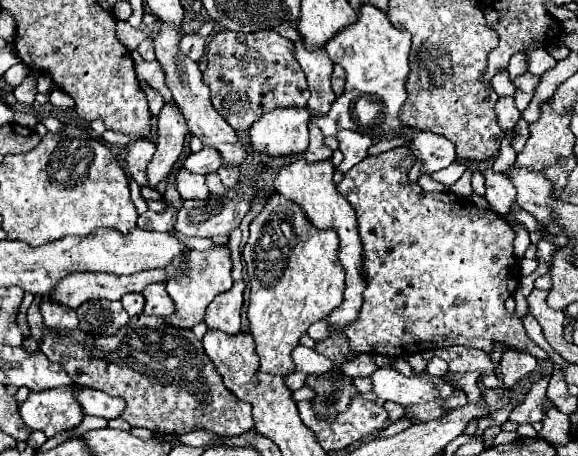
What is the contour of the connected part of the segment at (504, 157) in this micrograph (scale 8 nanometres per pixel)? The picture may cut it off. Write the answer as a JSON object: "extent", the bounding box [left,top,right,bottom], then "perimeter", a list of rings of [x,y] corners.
{"extent":[494,132,516,172],"perimeter":[[[506,132],[506,138],[502,142],[502,148],[500,148],[500,154],[494,162],[494,170],[496,172],[504,172],[506,168],[512,166],[512,162],[516,160],[516,152],[512,148],[512,132]]]}

